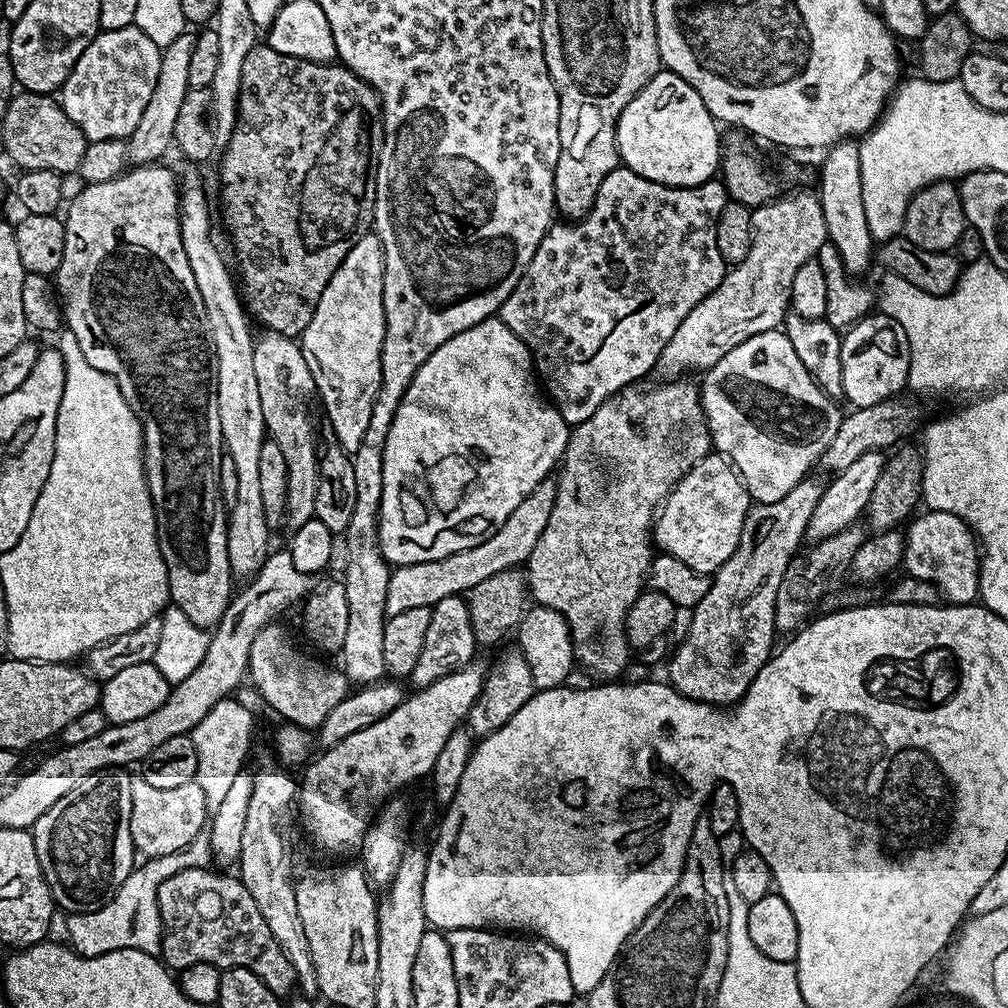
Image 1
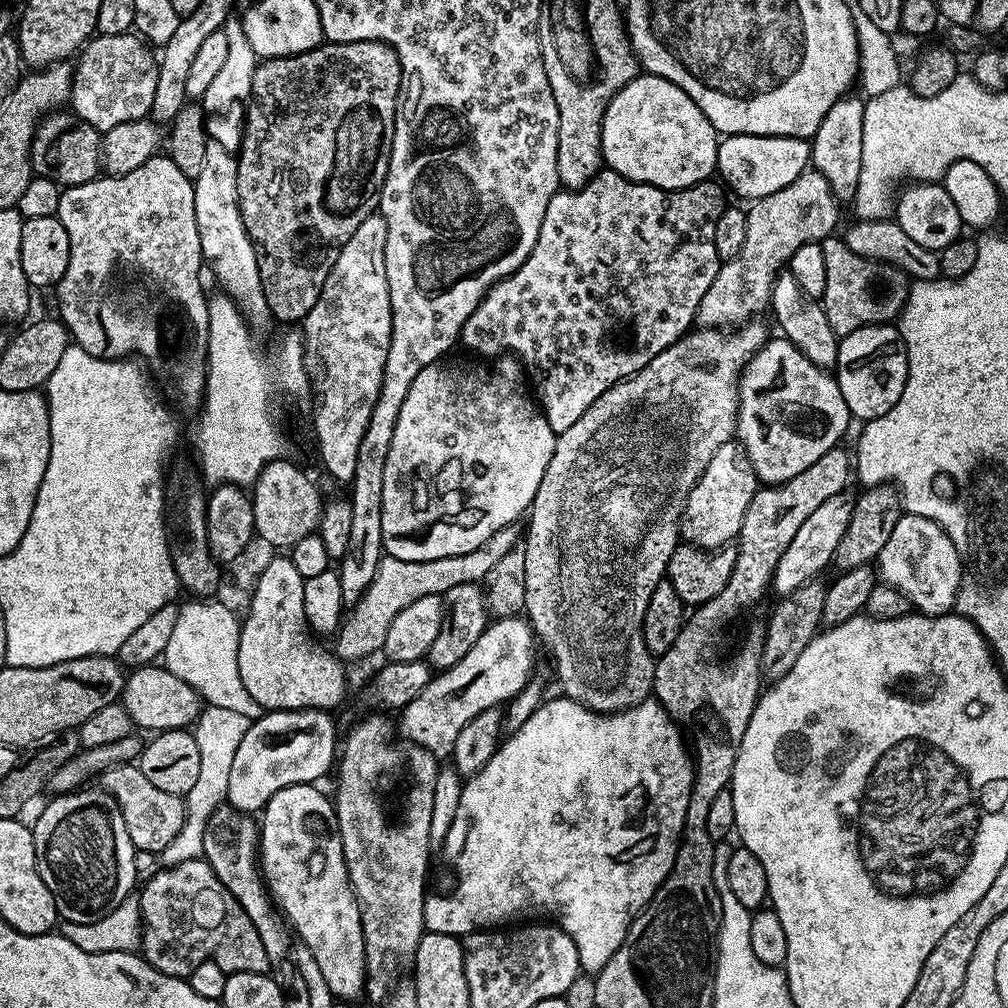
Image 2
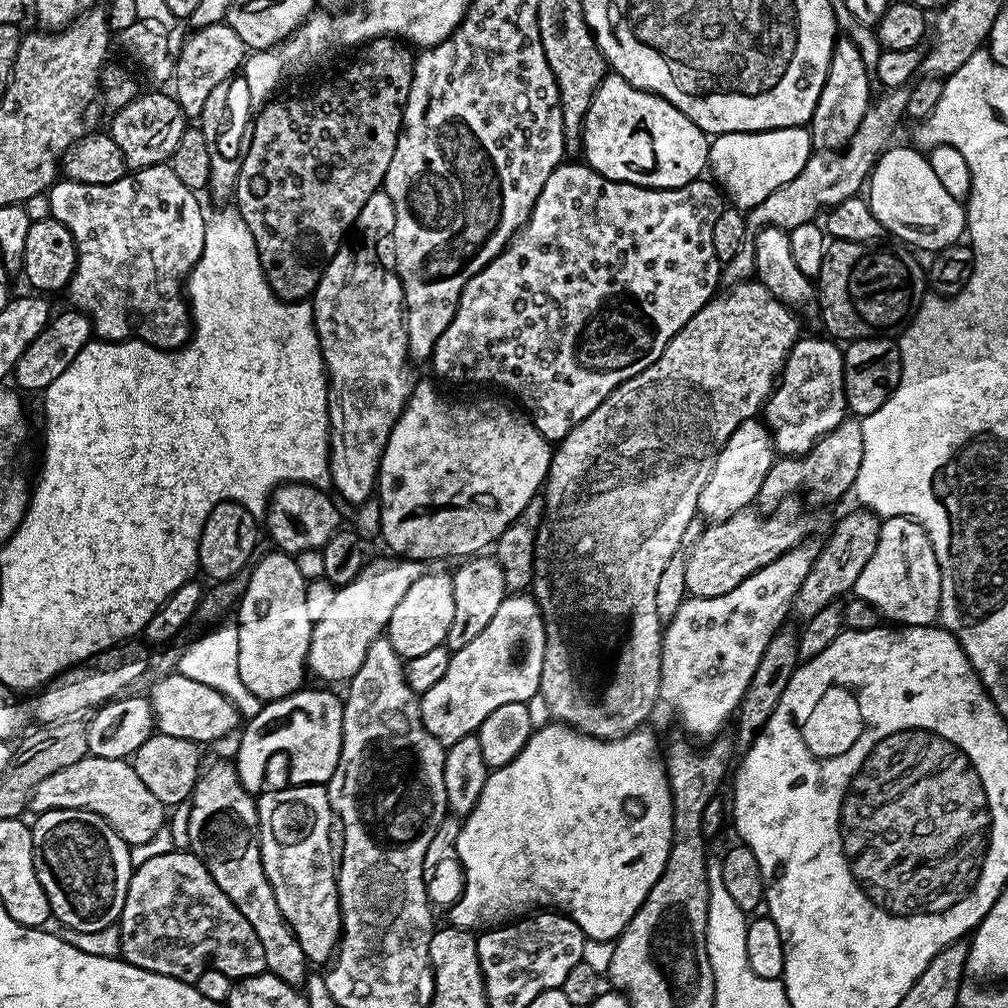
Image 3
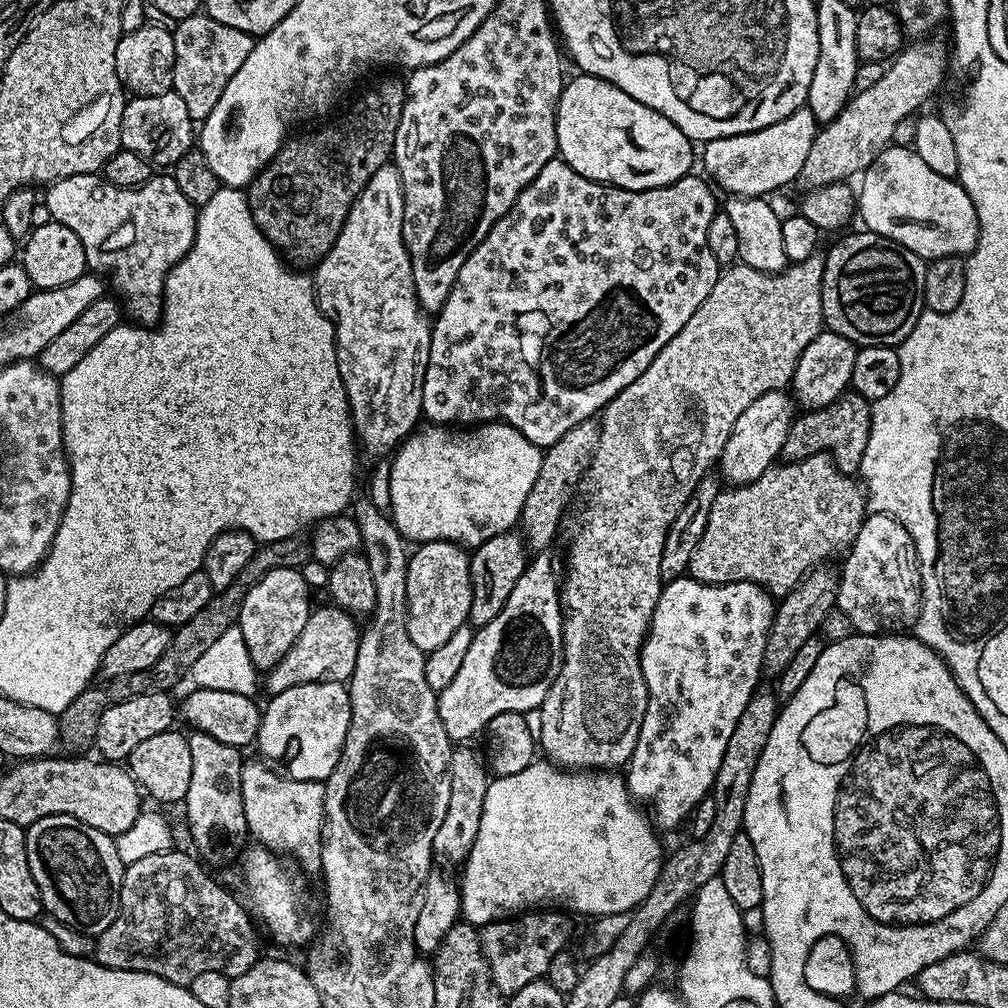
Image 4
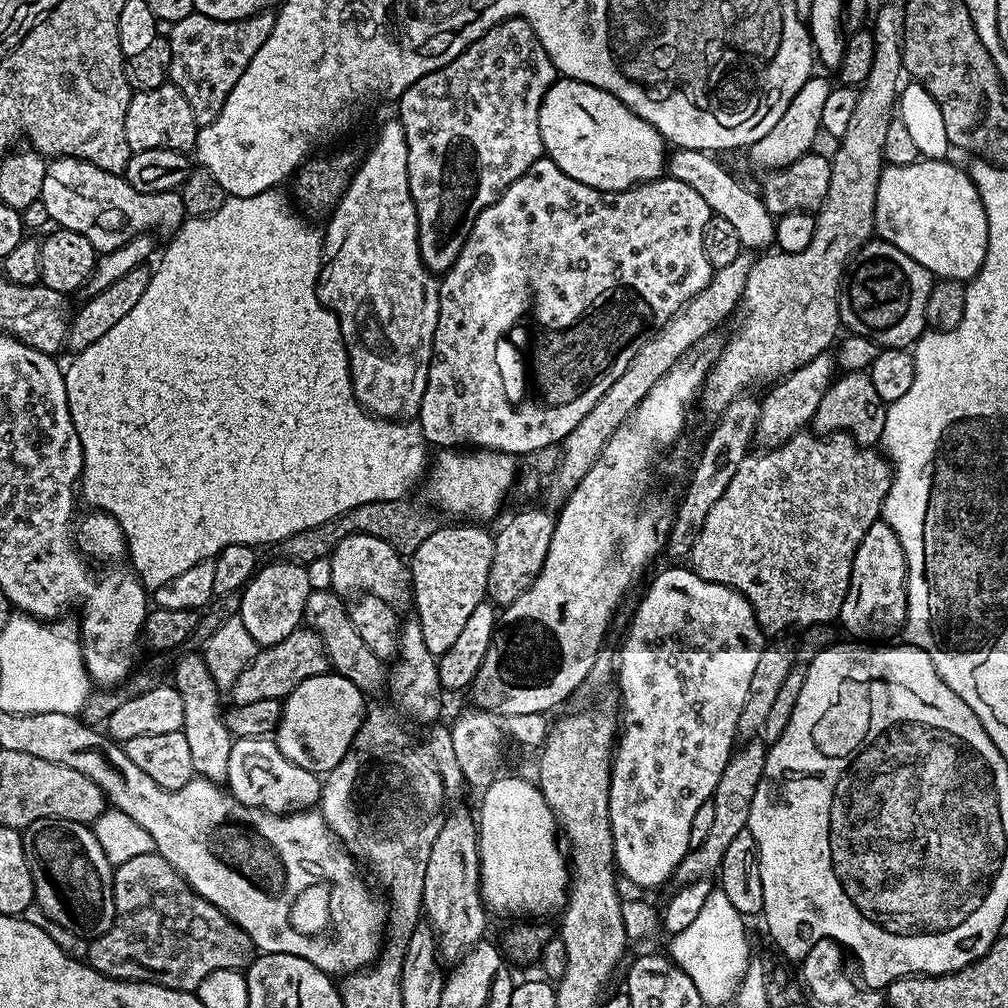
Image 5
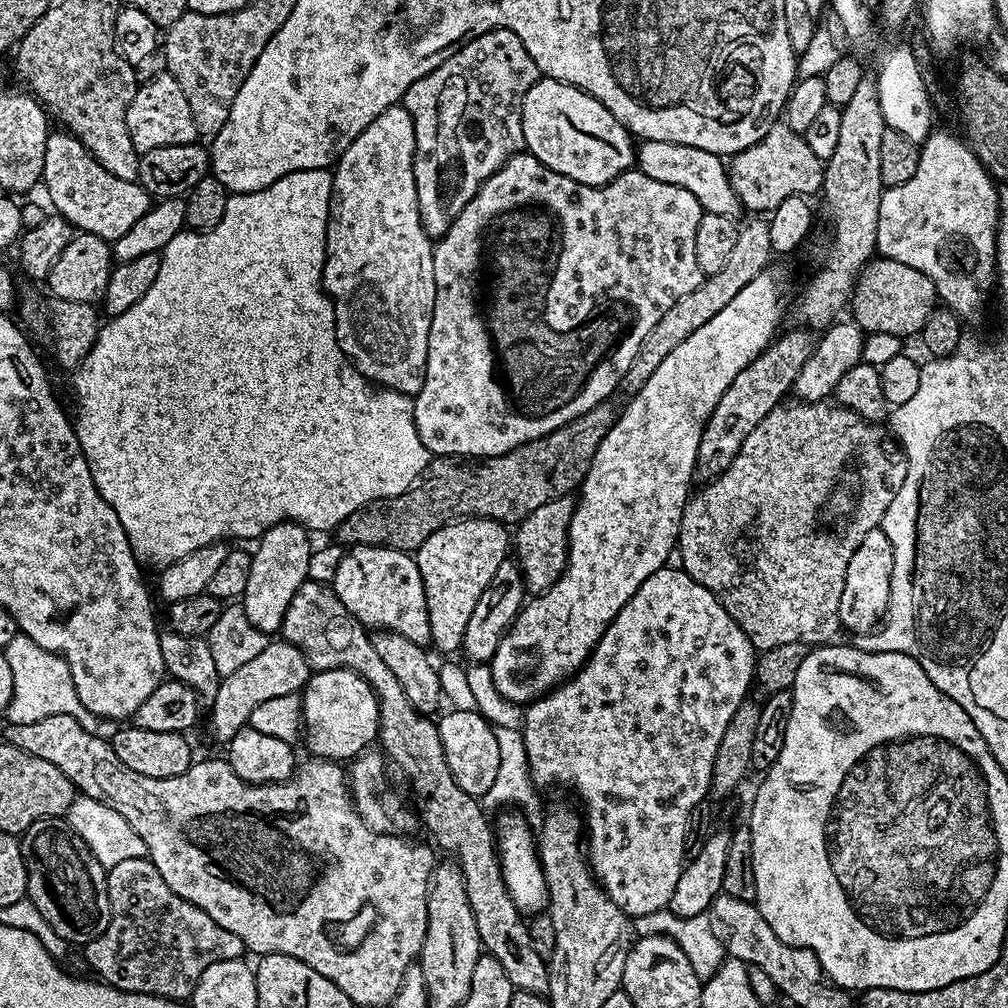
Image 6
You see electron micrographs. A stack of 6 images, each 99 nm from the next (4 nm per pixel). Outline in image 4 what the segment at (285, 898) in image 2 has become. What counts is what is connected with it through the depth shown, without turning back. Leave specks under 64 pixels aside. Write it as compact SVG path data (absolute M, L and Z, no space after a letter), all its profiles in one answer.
M249 759L242 766L242 806L251 839L273 854L284 858L293 856L306 871L319 873L324 834L324 784L318 780L294 780L288 774L279 776L274 769L267 768L272 766L256 760Z

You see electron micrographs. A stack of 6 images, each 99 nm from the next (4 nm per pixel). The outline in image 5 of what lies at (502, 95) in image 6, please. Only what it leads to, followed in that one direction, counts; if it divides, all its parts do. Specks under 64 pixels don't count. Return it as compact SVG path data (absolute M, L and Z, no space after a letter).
M509 18L503 20L500 24L494 24L490 30L486 30L482 34L482 38L475 40L461 56L452 57L450 63L444 64L438 70L428 72L422 78L412 81L410 87L405 88L404 93L401 94L398 101L398 107L400 107L398 119L406 134L408 181L410 182L410 194L412 195L412 201L416 207L416 217L418 218L420 257L429 272L433 274L447 272L448 267L458 258L458 254L468 237L468 231L471 230L473 222L478 218L478 214L482 214L482 210L486 210L486 206L490 206L495 202L500 197L500 193L508 189L510 182L522 178L522 174L526 174L526 170L530 166L534 166L534 162L545 155L542 134L538 130L538 114L542 106L542 98L548 93L550 86L557 78L556 66L550 62L548 49L536 37L532 26L522 18Z

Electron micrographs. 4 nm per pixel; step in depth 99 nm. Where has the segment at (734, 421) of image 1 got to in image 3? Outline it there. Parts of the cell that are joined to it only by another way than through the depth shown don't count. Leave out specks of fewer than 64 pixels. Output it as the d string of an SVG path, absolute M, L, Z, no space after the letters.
M805 335L803 338L796 341L796 345L790 350L790 354L784 363L784 370L780 374L780 379L775 388L772 389L772 394L762 409L763 423L768 425L769 432L772 433L772 447L780 456L801 456L803 452L807 452L823 438L826 434L830 434L830 430L834 430L834 426L838 426L846 418L846 413L849 411L847 404L847 396L844 393L844 353L841 345L835 339L823 338L819 340L816 336Z

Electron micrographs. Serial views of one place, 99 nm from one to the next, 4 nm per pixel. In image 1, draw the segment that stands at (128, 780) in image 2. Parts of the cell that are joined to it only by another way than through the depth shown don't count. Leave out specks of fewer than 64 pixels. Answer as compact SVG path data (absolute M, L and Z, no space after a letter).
M142 778L133 779L132 782L132 809L130 810L130 834L132 835L132 847L141 857L165 856L181 852L194 838L198 838L206 828L210 820L210 809L206 802L206 794L202 794L202 786L198 786L195 780L186 782L186 786L173 786L171 790L158 790L158 786L150 786Z

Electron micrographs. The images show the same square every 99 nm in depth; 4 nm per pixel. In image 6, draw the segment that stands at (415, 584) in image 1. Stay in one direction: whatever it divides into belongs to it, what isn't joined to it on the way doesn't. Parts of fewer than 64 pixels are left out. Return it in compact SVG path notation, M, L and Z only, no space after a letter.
M276 639L266 646L266 650L262 650L262 654L257 654L251 662L246 662L246 666L221 679L218 694L210 698L212 713L208 716L208 728L214 739L221 742L232 740L238 730L248 727L250 714L254 714L255 708L262 706L262 702L269 698L279 698L281 694L300 692L308 683L310 669L302 650L298 650L298 646L288 640Z

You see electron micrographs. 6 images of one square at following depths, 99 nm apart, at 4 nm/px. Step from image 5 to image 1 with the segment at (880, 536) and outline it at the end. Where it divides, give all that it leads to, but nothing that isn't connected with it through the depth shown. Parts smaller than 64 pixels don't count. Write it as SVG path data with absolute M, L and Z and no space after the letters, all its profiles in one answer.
M931 510L925 513L925 516L917 515L904 532L903 571L908 571L905 573L911 579L921 580L935 591L937 588L949 604L973 603L980 588L981 549L976 537L968 523L954 514Z

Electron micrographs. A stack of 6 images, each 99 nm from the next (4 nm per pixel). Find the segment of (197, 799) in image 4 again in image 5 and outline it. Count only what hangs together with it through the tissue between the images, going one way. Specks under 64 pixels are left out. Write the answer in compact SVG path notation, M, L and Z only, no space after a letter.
M199 651L187 652L180 654L185 654L185 656L177 658L176 665L172 668L172 677L170 677L178 694L182 694L182 706L184 707L182 730L186 734L186 743L190 746L196 776L205 780L224 782L234 737L232 731L228 729L228 721L222 708L220 712L222 690L214 682L210 674L210 666L206 666L203 655Z

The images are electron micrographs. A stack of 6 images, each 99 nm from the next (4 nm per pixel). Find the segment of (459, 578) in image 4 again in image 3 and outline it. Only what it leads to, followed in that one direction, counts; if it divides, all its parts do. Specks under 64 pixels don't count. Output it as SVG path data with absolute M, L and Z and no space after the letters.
M428 570L425 571L422 578L418 578L418 582L414 582L414 586L410 586L410 590L406 590L402 602L398 602L398 606L394 606L394 614L390 614L390 622L386 629L386 638L390 642L390 646L394 646L396 653L407 661L410 658L418 658L418 654L427 654L429 650L434 650L434 646L444 644L450 634L450 622L454 622L452 577L447 571L444 573Z

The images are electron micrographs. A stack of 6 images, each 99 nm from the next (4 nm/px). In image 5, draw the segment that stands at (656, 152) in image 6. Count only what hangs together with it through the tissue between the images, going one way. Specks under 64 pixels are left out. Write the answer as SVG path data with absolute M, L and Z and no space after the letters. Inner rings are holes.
M676 148L667 157L666 172L671 179L678 182L686 182L686 186L694 186L698 194L702 194L706 206L710 206L712 215L721 216L734 225L738 233L738 242L742 242L745 250L768 250L773 247L776 238L776 220L766 210L763 199L756 196L744 184L739 184L722 165L715 155L707 152L699 152L693 148ZM769 247L769 248L768 248Z

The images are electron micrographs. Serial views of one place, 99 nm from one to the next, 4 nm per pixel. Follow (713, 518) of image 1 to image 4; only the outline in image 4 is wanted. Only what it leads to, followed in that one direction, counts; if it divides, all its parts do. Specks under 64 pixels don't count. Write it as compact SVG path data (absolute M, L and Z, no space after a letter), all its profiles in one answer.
M787 391L767 392L762 394L734 422L734 430L730 430L730 438L726 438L726 446L718 461L718 472L729 485L749 484L758 478L767 468L773 467L781 459L780 451L786 442L786 434L790 434L792 422L798 415L797 405Z

